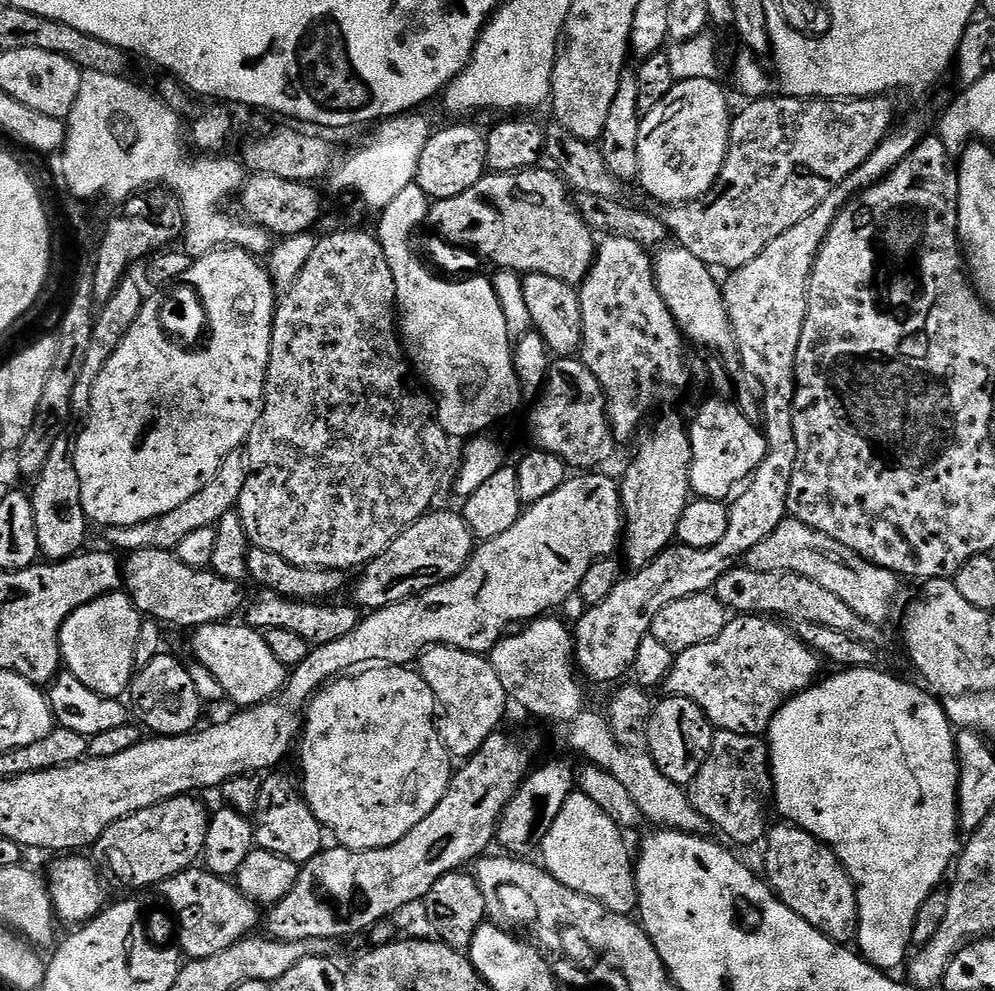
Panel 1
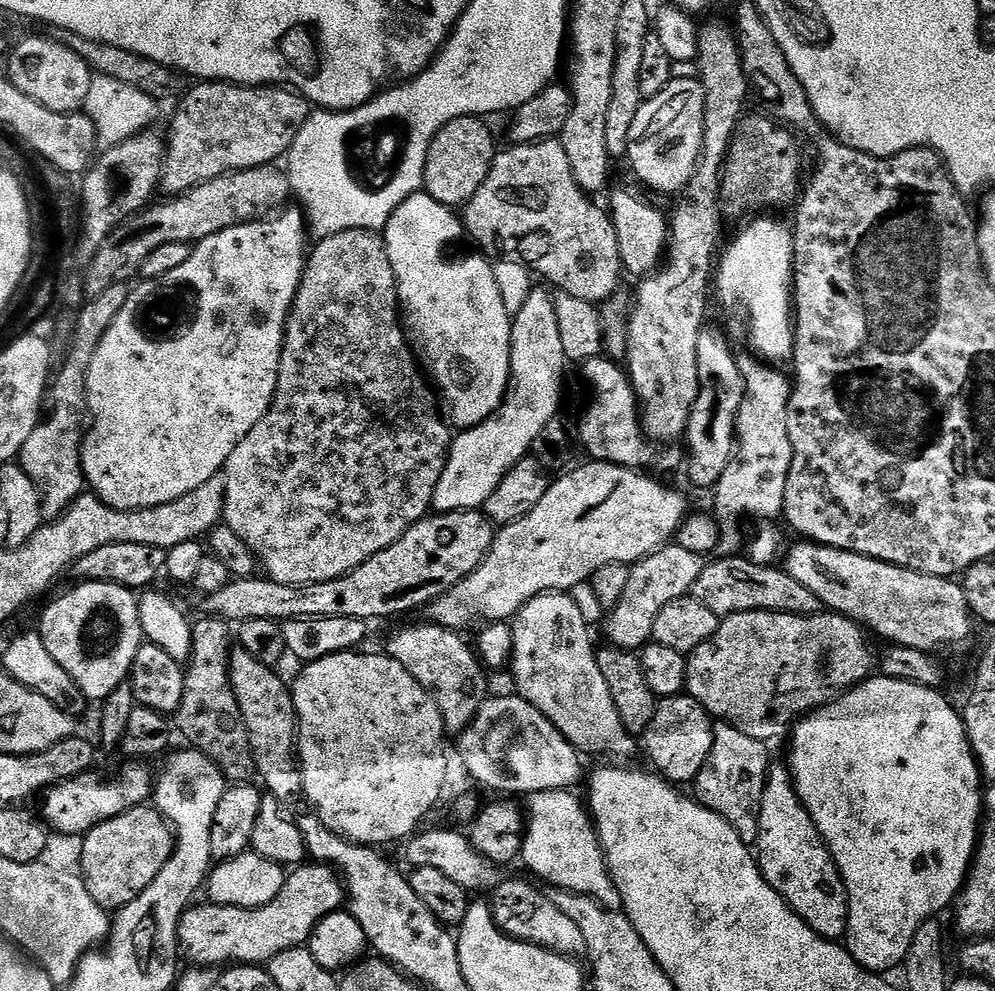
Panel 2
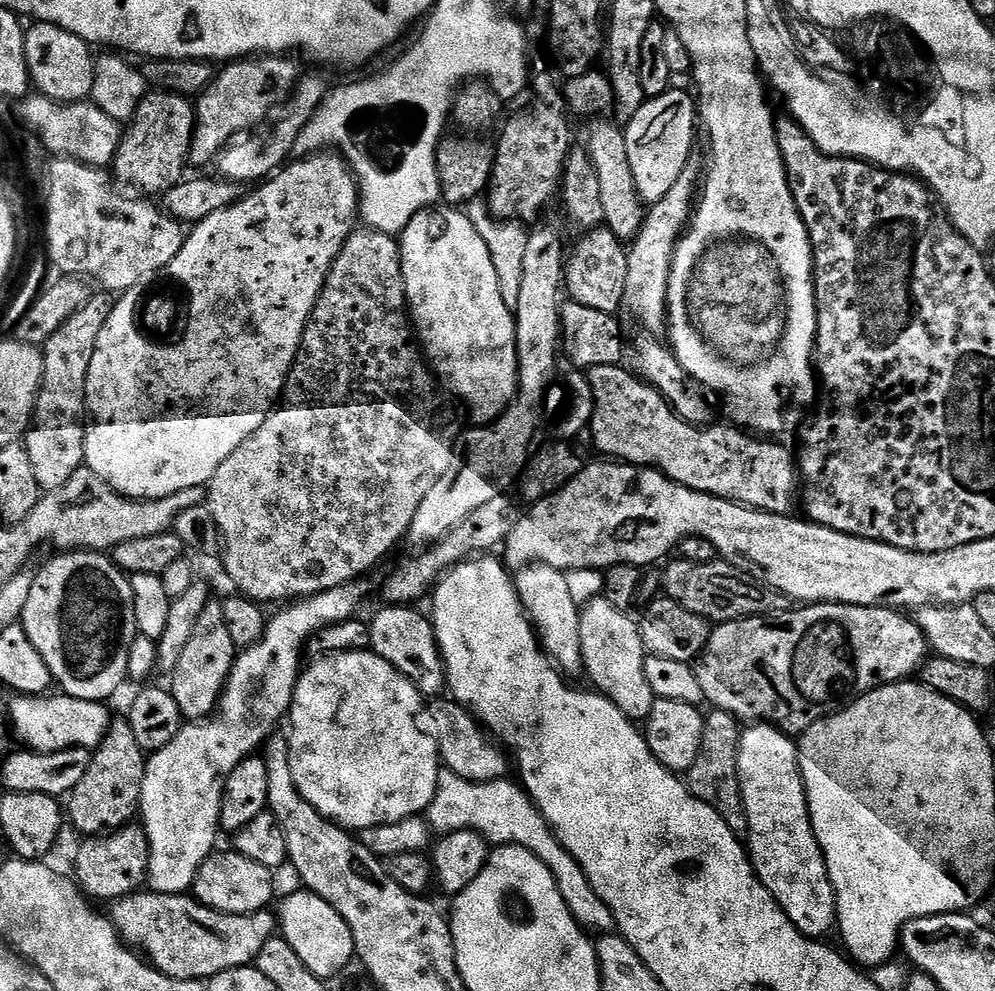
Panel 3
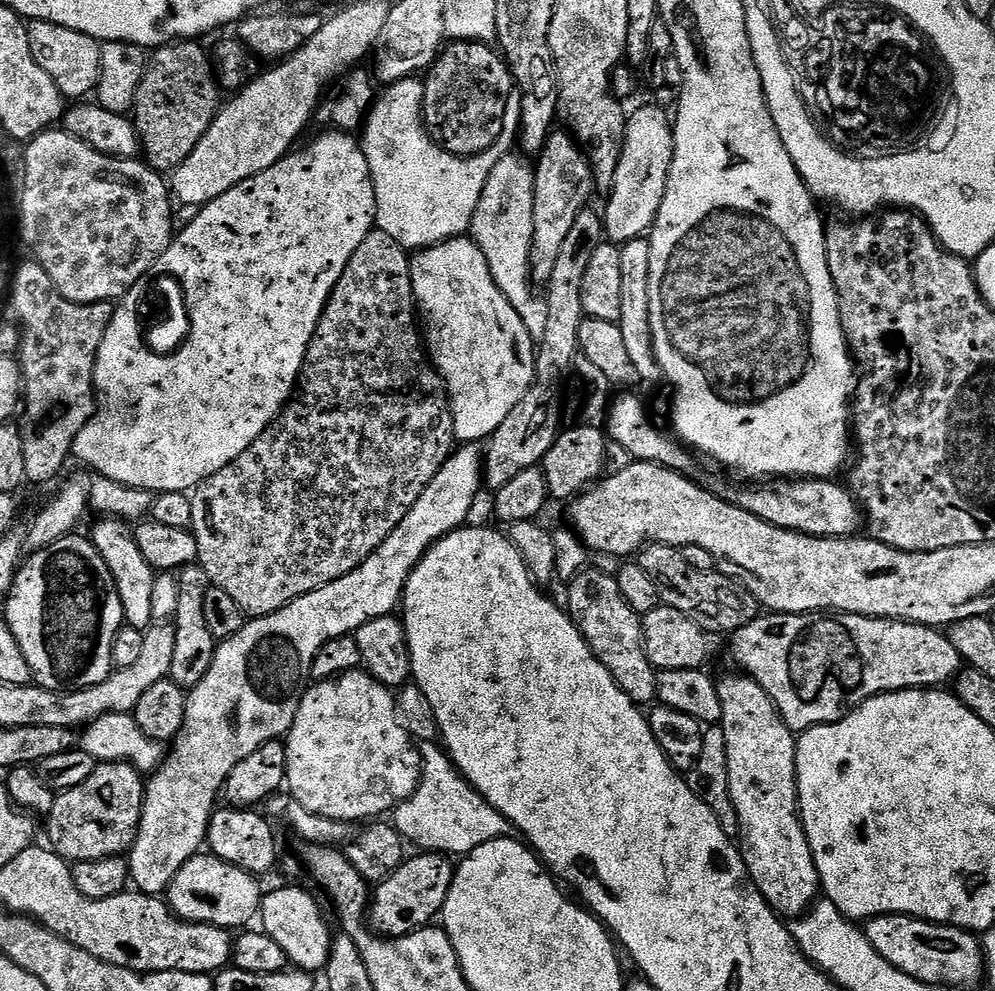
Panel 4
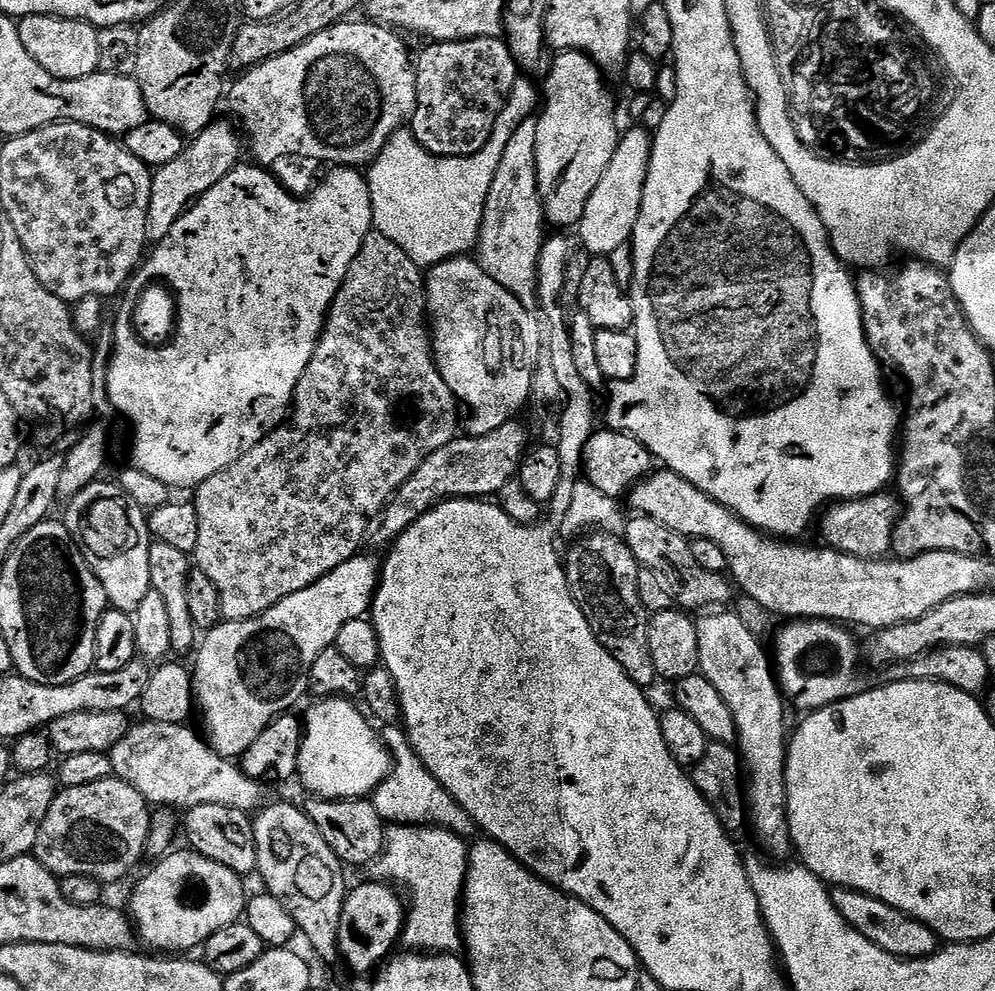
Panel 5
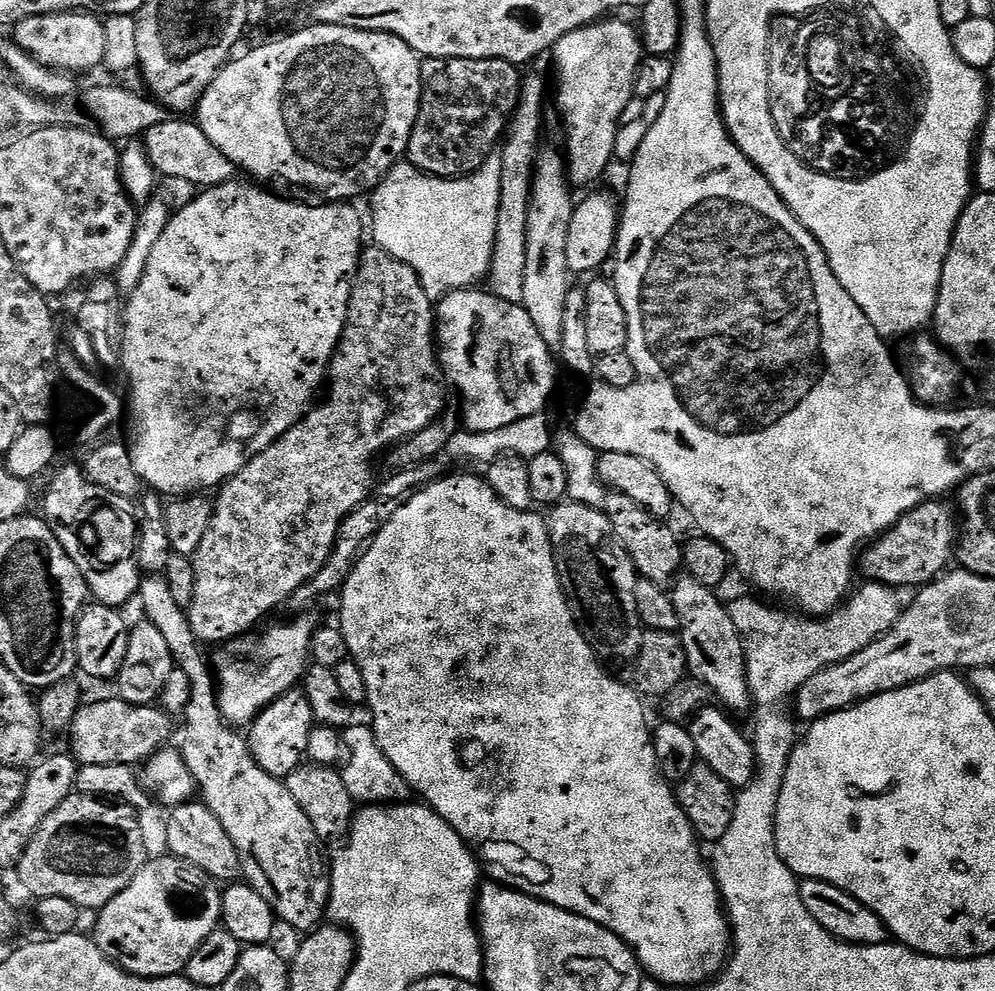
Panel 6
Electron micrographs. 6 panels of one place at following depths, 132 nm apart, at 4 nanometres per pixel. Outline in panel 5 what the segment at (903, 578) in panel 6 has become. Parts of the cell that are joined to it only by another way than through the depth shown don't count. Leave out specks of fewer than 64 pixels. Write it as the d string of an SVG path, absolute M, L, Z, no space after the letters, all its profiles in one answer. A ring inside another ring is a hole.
M888 495L863 496L857 500L841 500L827 505L818 520L820 536L824 539L821 541L835 552L863 560L887 557L892 547L892 531L896 529L898 519L897 497Z

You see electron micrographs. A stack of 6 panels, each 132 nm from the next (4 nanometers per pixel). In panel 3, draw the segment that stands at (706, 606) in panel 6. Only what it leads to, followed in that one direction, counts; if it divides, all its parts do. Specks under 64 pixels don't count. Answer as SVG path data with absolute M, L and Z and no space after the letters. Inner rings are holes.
M749 723L740 734L738 774L748 816L746 847L752 869L801 934L824 938L837 927L836 895L814 834L797 741L772 724Z

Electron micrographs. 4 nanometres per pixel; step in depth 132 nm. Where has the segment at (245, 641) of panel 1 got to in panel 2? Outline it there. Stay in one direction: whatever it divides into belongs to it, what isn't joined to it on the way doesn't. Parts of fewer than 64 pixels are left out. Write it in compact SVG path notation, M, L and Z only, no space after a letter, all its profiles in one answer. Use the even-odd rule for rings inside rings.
M233 647L230 676L234 694L242 710L242 718L246 722L256 751L259 783L266 789L267 795L278 798L278 802L288 806L291 805L292 796L304 796L304 771L300 768L298 755L296 707L289 685L286 680L284 684L278 673L279 671L258 662L258 658L254 658L253 655L246 654L244 648Z

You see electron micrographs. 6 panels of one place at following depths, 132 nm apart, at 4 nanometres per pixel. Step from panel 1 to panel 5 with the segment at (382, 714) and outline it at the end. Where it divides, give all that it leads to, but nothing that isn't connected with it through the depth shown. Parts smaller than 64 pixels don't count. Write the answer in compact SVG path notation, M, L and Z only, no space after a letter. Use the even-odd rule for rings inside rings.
M329 696L317 699L315 703L316 705L302 716L304 741L300 747L296 767L298 780L304 783L306 791L312 792L308 794L322 800L359 800L371 797L376 787L392 772L392 755L384 744L383 735L368 725L369 717L362 711L361 705L356 705L351 699Z

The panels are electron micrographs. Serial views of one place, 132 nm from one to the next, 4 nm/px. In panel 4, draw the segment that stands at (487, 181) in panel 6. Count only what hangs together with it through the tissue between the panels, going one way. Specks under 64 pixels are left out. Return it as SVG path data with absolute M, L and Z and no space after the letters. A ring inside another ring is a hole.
M419 79L398 81L387 85L383 91L379 93L362 125L362 147L370 162L370 174L376 191L376 228L390 234L390 238L394 238L394 242L401 244L405 250L423 250L433 244L441 244L444 240L463 237L472 227L474 210L478 210L478 198L482 198L490 170L494 170L496 163L509 155L517 143L517 117L505 115L504 129L496 139L496 144L480 155L455 156L440 149L424 129L424 111L420 105L424 97L424 86Z

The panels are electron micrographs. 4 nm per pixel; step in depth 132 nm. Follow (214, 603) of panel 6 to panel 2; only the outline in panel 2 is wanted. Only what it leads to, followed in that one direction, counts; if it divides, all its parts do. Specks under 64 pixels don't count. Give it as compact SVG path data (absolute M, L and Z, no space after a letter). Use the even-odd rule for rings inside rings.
M371 228L346 230L327 236L315 246L317 248L313 252L311 249L307 253L298 294L288 314L288 324L284 327L282 358L272 404L268 408L268 413L258 422L258 426L254 426L254 430L250 430L250 434L246 434L246 438L242 438L238 446L234 446L228 463L222 469L226 482L223 523L246 542L246 546L256 556L269 579L286 584L313 584L337 580L350 574L370 558L374 558L374 554L398 542L402 534L410 530L410 526L414 526L429 515L434 490L438 490L438 478L442 478L442 470L446 470L448 451L452 449L454 439L453 429L438 403L437 393L430 387L413 353L412 345L408 343L408 338L404 334L396 275L394 266L390 266L390 254L384 245L383 235Z

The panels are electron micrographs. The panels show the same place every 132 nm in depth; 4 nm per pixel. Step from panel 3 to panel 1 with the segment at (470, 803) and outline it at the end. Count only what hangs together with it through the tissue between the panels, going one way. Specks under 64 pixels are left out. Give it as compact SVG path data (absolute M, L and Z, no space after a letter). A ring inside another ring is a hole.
M573 790L558 818L554 818L538 852L544 855L543 867L562 882L562 886L570 886L570 890L578 890L578 894L602 902L602 906L614 910L614 914L632 916L637 911L636 869L624 836L622 829L593 799L581 790Z

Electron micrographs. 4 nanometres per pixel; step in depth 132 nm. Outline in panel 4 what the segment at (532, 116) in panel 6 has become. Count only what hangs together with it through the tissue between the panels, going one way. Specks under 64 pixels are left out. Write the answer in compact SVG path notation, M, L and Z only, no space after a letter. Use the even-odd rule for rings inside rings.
M509 154L496 163L486 178L478 210L474 210L470 238L482 250L490 266L490 274L502 290L506 302L518 310L518 318L526 322L526 330L533 341L539 342L546 334L546 302L534 287L530 274L530 246L534 238L534 182L536 173L523 155Z

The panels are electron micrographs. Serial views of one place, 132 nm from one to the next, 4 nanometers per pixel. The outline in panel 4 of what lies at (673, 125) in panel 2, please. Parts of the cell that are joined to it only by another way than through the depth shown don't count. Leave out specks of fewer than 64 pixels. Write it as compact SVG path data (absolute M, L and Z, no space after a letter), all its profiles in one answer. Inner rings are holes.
M640 108L628 117L622 158L614 173L612 191L607 193L608 205L602 208L605 237L617 246L643 237L656 220L658 206L666 194L670 162L674 158L674 138L670 116L660 108Z

